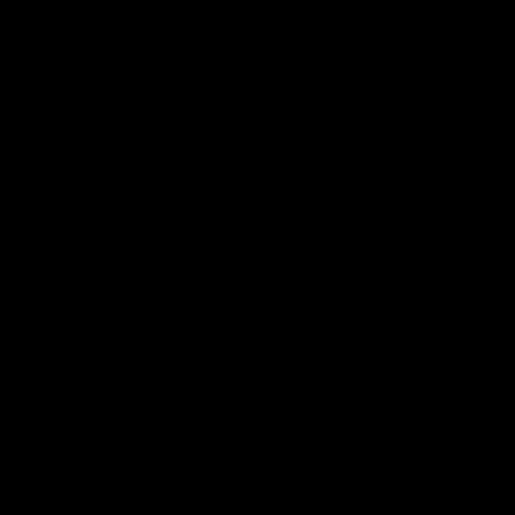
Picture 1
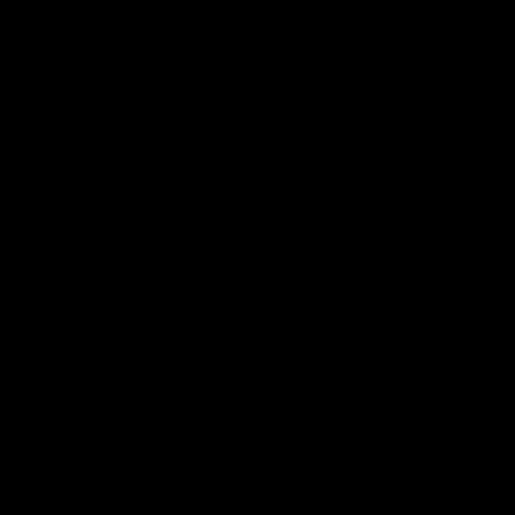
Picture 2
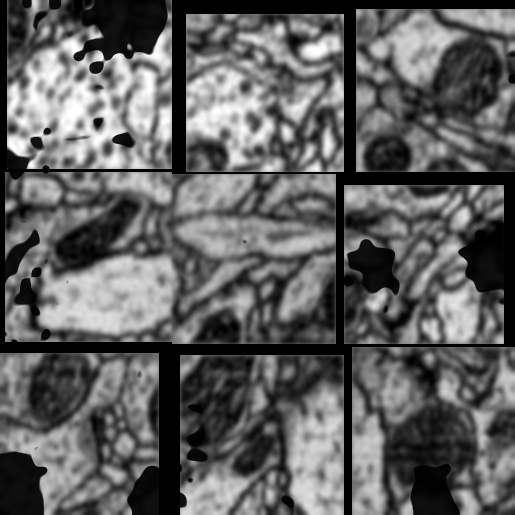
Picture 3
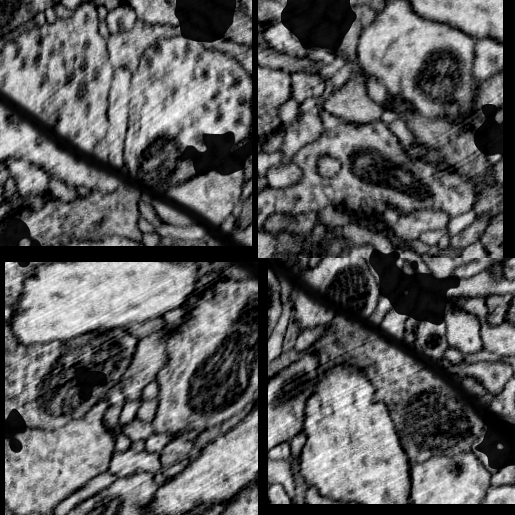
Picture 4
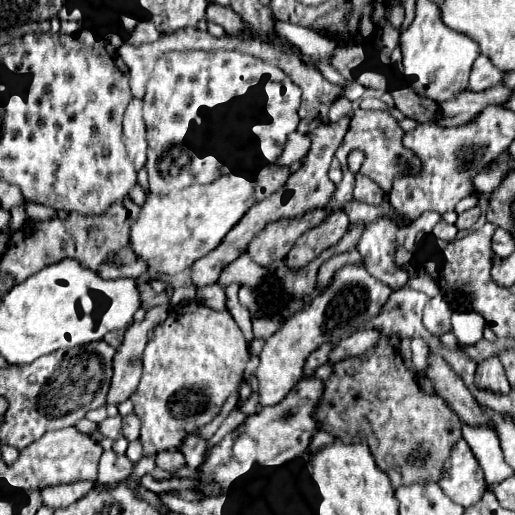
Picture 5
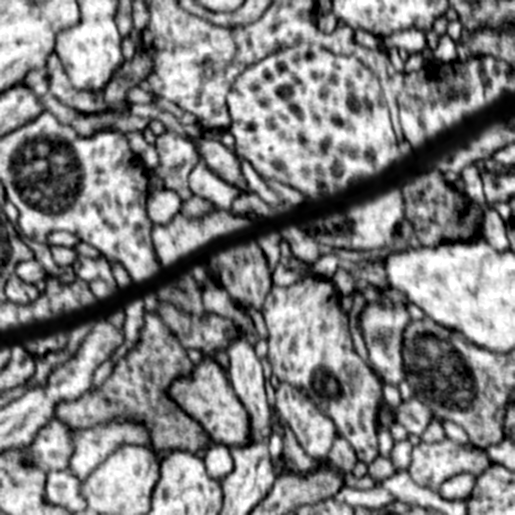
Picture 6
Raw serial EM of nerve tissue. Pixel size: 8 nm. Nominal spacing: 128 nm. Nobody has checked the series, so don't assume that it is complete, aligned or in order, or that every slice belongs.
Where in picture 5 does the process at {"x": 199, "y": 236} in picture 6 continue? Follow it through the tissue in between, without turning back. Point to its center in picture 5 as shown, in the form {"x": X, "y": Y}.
{"x": 380, "y": 244}

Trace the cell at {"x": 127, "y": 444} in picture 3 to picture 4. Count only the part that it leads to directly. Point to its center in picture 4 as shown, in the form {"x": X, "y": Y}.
{"x": 138, "y": 431}

